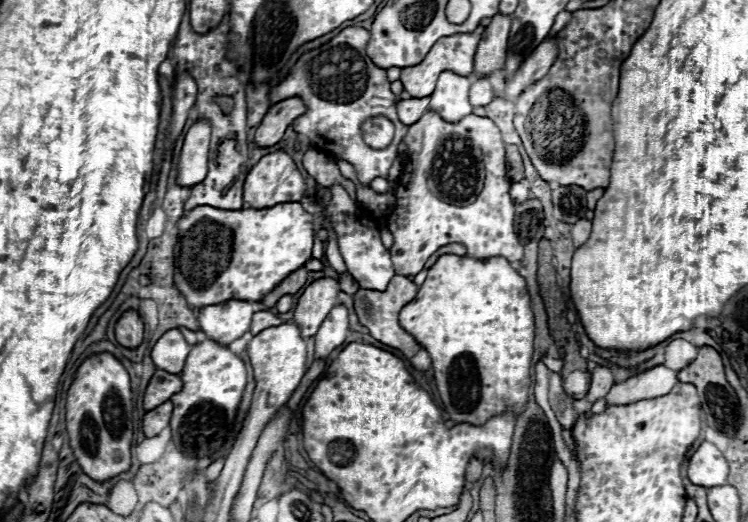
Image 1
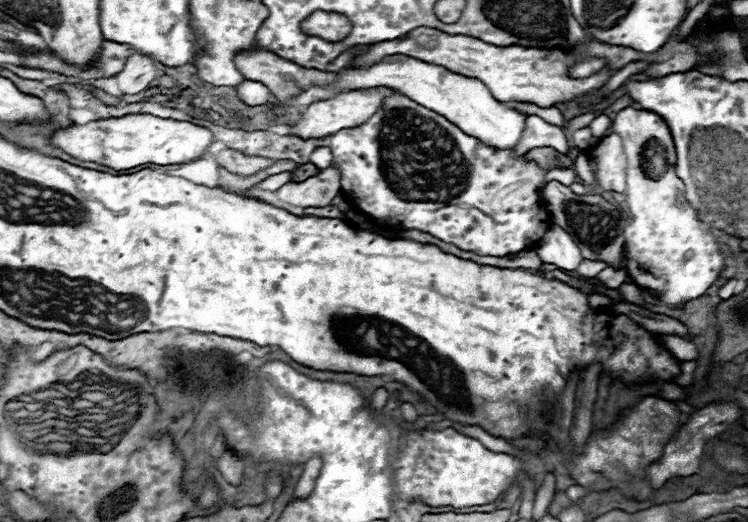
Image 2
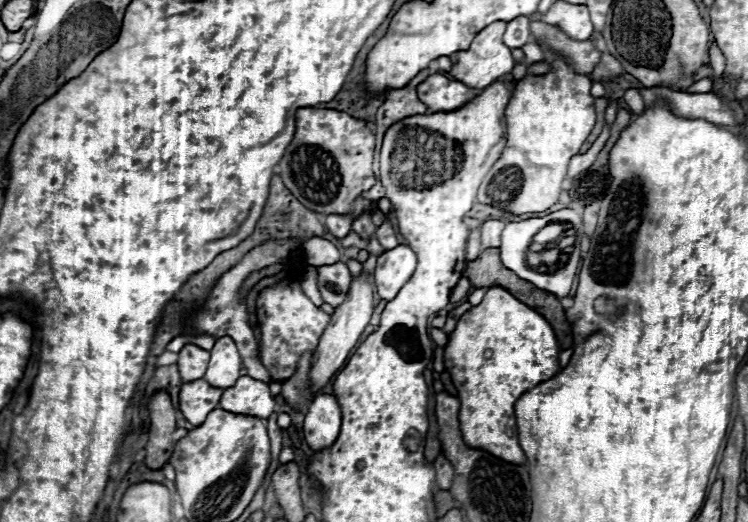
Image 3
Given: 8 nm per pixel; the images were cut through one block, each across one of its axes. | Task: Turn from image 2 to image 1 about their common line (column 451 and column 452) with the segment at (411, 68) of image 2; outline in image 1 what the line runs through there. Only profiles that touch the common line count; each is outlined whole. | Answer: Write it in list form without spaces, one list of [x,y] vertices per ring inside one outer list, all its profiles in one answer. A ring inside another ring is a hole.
[[[444,70],[438,78],[436,90],[430,96],[432,98],[430,110],[438,112],[448,122],[462,120],[472,112],[472,106],[468,102],[470,86],[472,86],[472,80],[468,76],[460,76],[456,72]]]

